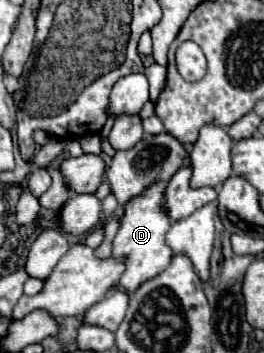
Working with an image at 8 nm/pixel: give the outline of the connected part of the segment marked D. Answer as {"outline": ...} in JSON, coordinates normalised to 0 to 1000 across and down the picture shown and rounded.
{"outline":[[[587,516],[534,555],[511,555],[473,578],[458,640],[428,674],[428,725],[481,725],[481,765],[451,799],[481,827],[519,822],[534,799],[595,782],[625,754],[640,754],[655,725],[655,708],[625,686],[625,663],[648,640],[648,618],[625,589],[625,538],[633,516]]]}

